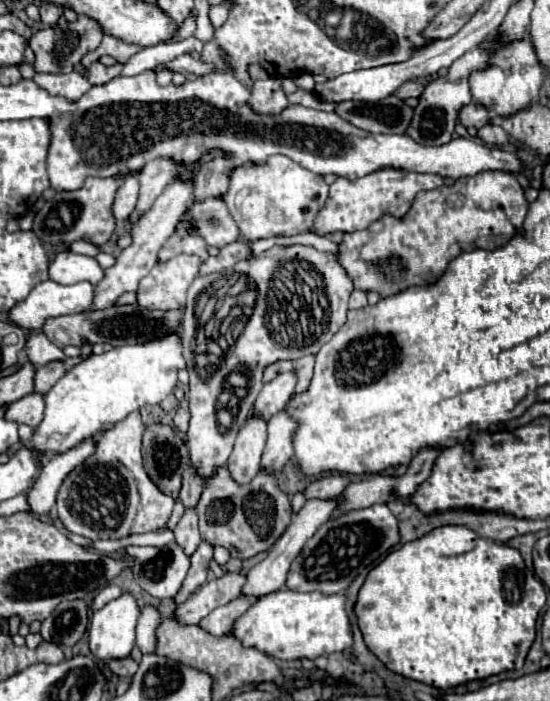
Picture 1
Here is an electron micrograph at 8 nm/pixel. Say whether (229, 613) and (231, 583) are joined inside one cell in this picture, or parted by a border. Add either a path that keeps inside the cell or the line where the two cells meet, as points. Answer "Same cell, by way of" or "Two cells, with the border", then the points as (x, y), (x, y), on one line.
Two cells, with the border (199, 625), (202, 618), (208, 616), (212, 610), (215, 610), (218, 606), (229, 604), (242, 595)

